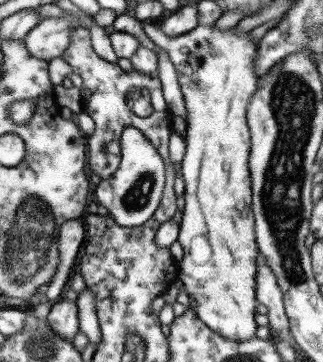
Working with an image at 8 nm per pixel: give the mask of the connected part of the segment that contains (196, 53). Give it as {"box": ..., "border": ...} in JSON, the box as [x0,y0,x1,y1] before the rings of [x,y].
{"box":[139,21,259,343],"border":[[[139,21],[141,31],[146,35],[146,38],[155,44],[160,50],[163,50],[167,55],[168,59],[172,61],[174,69],[176,72],[176,81],[182,92],[184,106],[187,112],[187,119],[185,122],[185,134],[184,138],[184,153],[180,162],[180,173],[184,181],[184,191],[182,195],[183,205],[180,208],[182,214],[181,221],[178,227],[177,242],[181,246],[181,251],[183,255],[179,260],[176,261],[178,277],[182,281],[182,289],[188,295],[189,307],[196,313],[196,317],[200,319],[202,323],[208,329],[214,331],[222,337],[223,339],[228,339],[228,341],[236,341],[236,343],[242,343],[242,341],[250,341],[254,339],[256,335],[256,323],[254,322],[254,312],[256,312],[257,301],[254,299],[254,277],[256,277],[256,257],[259,255],[255,245],[255,233],[254,233],[254,215],[252,215],[252,203],[251,200],[251,185],[250,185],[250,171],[248,169],[248,152],[250,152],[250,133],[248,125],[245,121],[246,107],[252,98],[252,94],[256,89],[256,82],[258,77],[254,73],[254,54],[257,45],[249,39],[249,32],[240,33],[235,35],[232,33],[232,28],[227,28],[223,31],[218,31],[214,26],[204,26],[197,25],[197,27],[186,33],[185,35],[180,35],[179,37],[168,38],[165,37],[158,27],[150,25],[150,23],[144,23],[144,21]]]}

